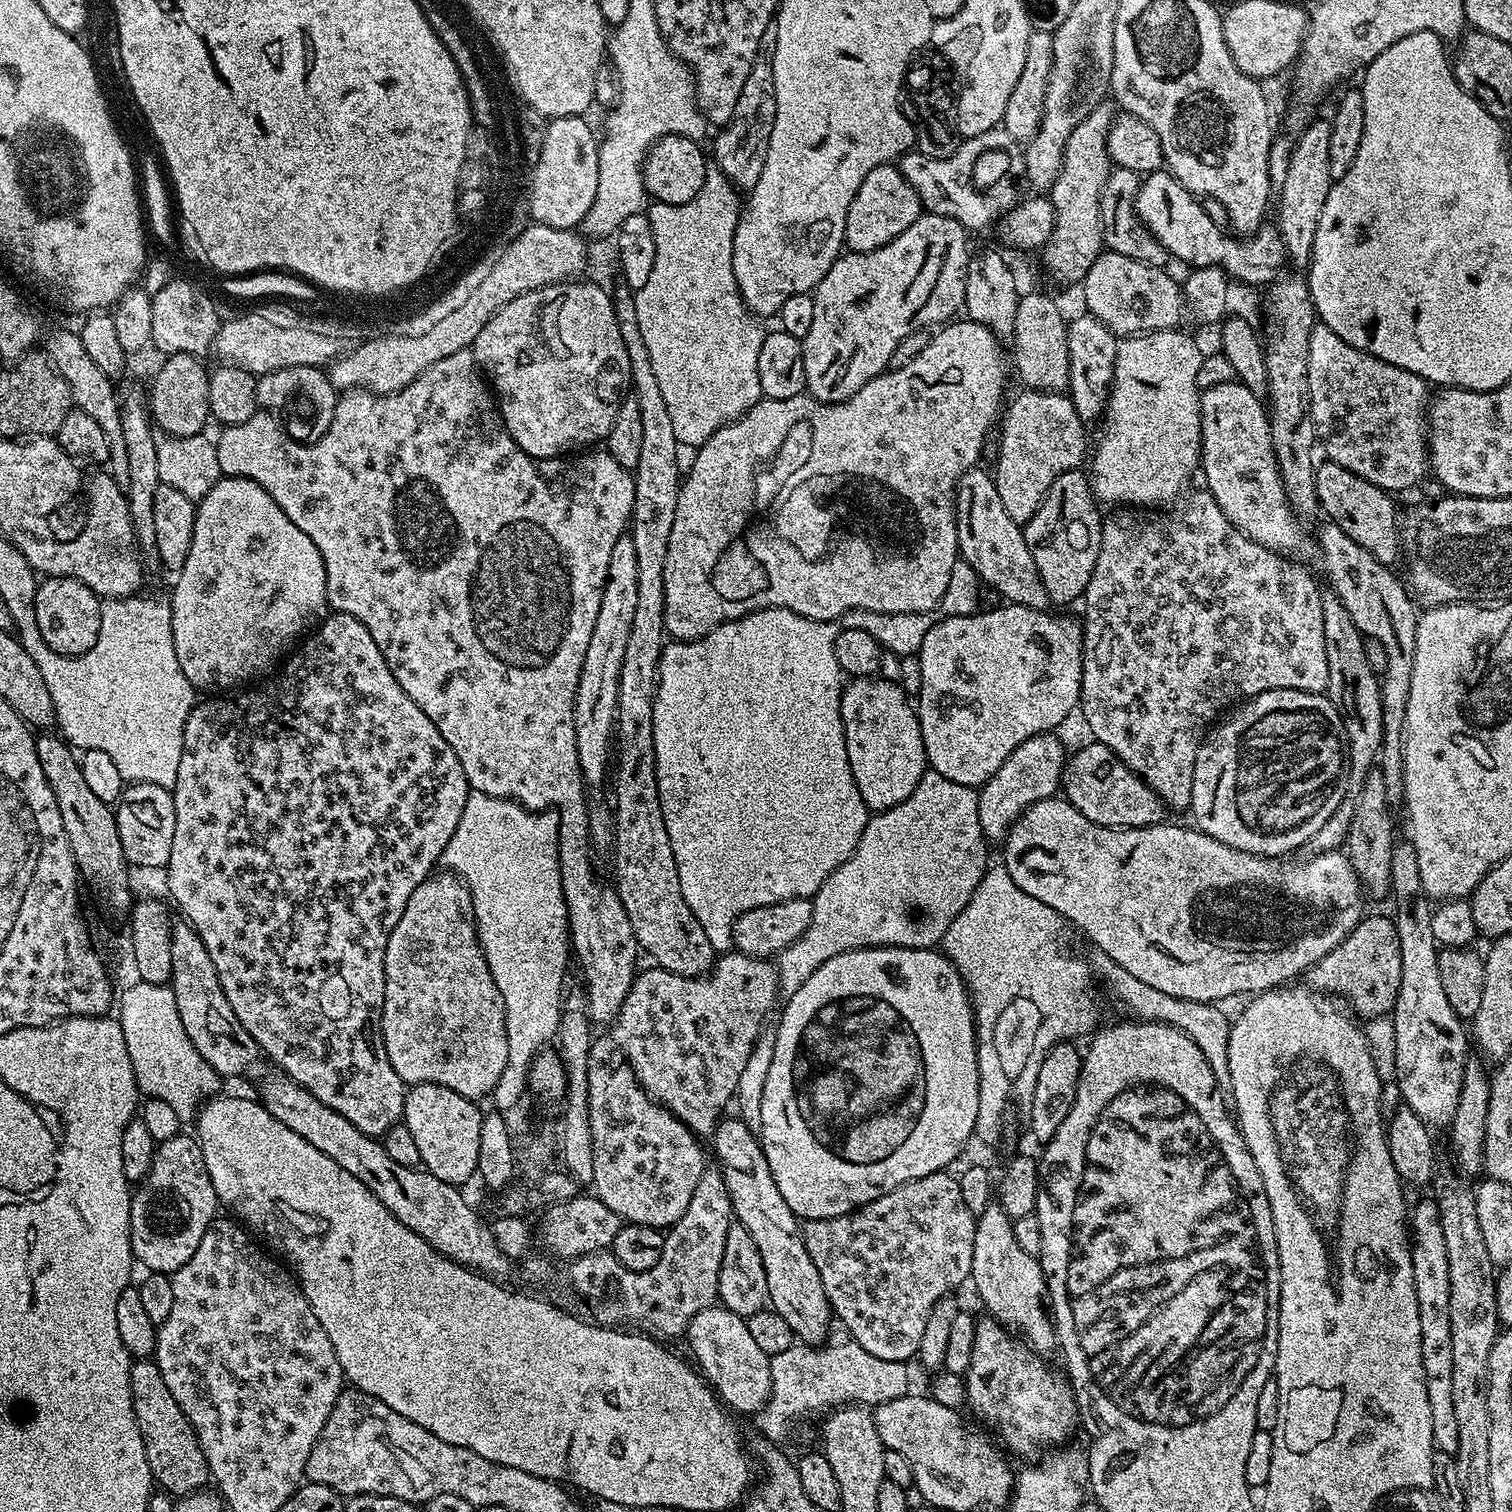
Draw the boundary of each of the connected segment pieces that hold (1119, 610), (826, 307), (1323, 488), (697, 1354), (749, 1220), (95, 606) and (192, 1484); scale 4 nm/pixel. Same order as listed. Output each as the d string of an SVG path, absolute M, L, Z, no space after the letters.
M1201 490L1196 492L1188 500L1188 509L1184 512L1184 524L1188 529L1185 532L1144 532L1144 524L1140 520L1131 520L1128 516L1123 516L1123 511L1112 510L1112 512L1103 517L1102 542L1098 550L1098 562L1094 562L1094 574L1090 574L1090 578L1084 585L1082 593L1082 604L1084 600L1084 620L1082 619L1082 631L1084 634L1084 665L1082 666L1082 686L1080 687L1080 703L1079 711L1084 711L1084 720L1088 723L1088 728L1092 731L1091 739L1095 743L1106 746L1110 751L1121 760L1127 768L1133 772L1135 776L1140 776L1150 787L1160 795L1160 799L1164 801L1169 809L1184 808L1187 809L1192 802L1192 787L1194 786L1194 762L1198 758L1198 750L1204 742L1205 735L1210 725L1221 715L1219 714L1223 708L1231 709L1233 706L1239 705L1245 700L1251 700L1252 697L1268 692L1272 688L1293 688L1294 690L1302 690L1303 692L1323 693L1328 687L1328 672L1326 660L1326 641L1323 634L1323 618L1322 618L1322 598L1321 589L1316 589L1316 580L1303 568L1300 564L1295 564L1292 558L1287 555L1278 553L1274 549L1268 549L1264 545L1250 539L1242 532L1237 532L1232 527L1231 522L1226 518L1226 514L1222 514L1222 510L1218 506L1218 502L1212 497L1211 492Z
M922 214L910 226L906 226L906 230L902 230L902 234L898 234L898 238L886 242L886 246L869 252L849 251L837 258L834 266L830 266L830 270L826 270L826 278L822 278L822 282L818 282L818 286L811 293L814 302L814 319L810 325L810 334L806 334L802 341L804 387L807 395L810 394L816 399L813 401L827 406L849 400L851 396L858 394L858 390L862 390L862 386L866 386L866 382L870 382L888 368L890 354L894 354L894 350L898 350L898 342L902 342L902 338L906 338L906 334L931 329L933 327L931 324L936 324L935 326L943 325L955 317L952 315L956 311L959 313L963 309L964 295L966 294L966 270L968 269L968 257L970 255L968 236L969 233L954 218Z
M1328 460L1325 464L1317 463L1316 470L1316 493L1320 503L1320 511L1333 524L1337 524L1344 533L1358 546L1362 546L1378 562L1392 566L1395 565L1397 556L1402 552L1402 532L1398 527L1398 512L1396 516L1396 504L1391 495L1384 489L1366 482L1358 474L1346 470L1343 463Z
M723 1306L707 1308L694 1314L688 1324L687 1340L692 1347L691 1359L700 1375L708 1381L712 1391L733 1413L755 1414L771 1398L770 1357L762 1354L762 1349L754 1342L745 1317L734 1314Z
M739 1118L721 1119L714 1129L710 1140L710 1148L716 1151L720 1159L718 1171L726 1182L726 1190L730 1194L732 1214L735 1223L741 1224L754 1238L754 1246L758 1246L758 1254L762 1254L762 1266L766 1270L766 1286L768 1287L768 1304L772 1311L782 1314L786 1322L790 1322L793 1337L799 1343L820 1346L828 1339L828 1327L834 1321L832 1307L828 1304L826 1290L822 1290L822 1278L818 1278L818 1270L810 1254L806 1254L806 1242L802 1231L801 1221L786 1206L786 1198L778 1190L778 1182L770 1174L770 1166L766 1162L766 1154L762 1150L757 1133L751 1132Z
M53 576L39 581L34 597L36 625L52 652L63 656L81 656L98 642L101 597L68 576Z
M140 1358L133 1363L130 1394L153 1481L169 1494L194 1492L205 1487L210 1480L206 1454L202 1454L194 1426L190 1426L186 1414L182 1414L182 1406L174 1402L174 1394L170 1394L170 1389L166 1387L162 1370L158 1370L155 1359Z

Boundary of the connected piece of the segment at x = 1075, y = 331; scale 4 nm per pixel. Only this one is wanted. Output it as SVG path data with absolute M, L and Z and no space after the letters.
M1090 314L1076 316L1067 321L1068 353L1070 354L1070 378L1067 395L1072 397L1072 405L1078 418L1085 422L1099 421L1108 403L1108 393L1112 386L1112 371L1116 357L1118 337L1101 320Z

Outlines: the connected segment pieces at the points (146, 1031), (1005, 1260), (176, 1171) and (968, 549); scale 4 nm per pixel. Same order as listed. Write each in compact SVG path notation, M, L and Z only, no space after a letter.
M139 979L133 983L121 996L119 993L118 1019L122 1038L126 1038L130 1066L134 1066L136 1086L145 1097L167 1102L181 1122L191 1121L206 1098L221 1091L222 1077L194 1050L194 1042L186 1038L171 986L151 985Z
M993 1202L976 1216L974 1258L970 1284L980 1291L980 1300L988 1307L987 1315L1005 1326L1017 1324L1019 1335L1037 1354L1048 1354L1057 1343L1053 1321L1046 1311L1046 1285L1039 1259L1019 1246L1012 1229L1013 1219Z
M181 1134L159 1141L150 1170L132 1193L130 1238L133 1257L139 1263L141 1260L148 1272L171 1274L178 1271L194 1258L202 1234L206 1234L212 1221L217 1219L216 1208L216 1191L195 1135Z
M980 466L972 468L956 482L954 503L960 556L985 585L988 583L1001 596L1001 601L1036 608L1040 612L1049 611L1050 601L1042 586L1038 566L1034 566L1030 546L1026 546L1023 527L1006 514L1002 498L998 498L995 479L982 469Z

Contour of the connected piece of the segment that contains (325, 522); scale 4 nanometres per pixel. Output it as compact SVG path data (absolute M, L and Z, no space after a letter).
M467 348L458 350L458 354L450 354L447 358L434 362L434 366L427 368L421 376L414 378L414 382L410 382L400 392L381 394L368 392L364 388L349 388L341 391L334 406L330 426L324 431L322 438L317 440L311 442L293 440L286 428L284 432L283 426L272 416L275 415L271 411L257 410L253 416L246 418L246 422L227 425L221 431L224 433L218 438L215 437L214 443L221 473L224 476L244 476L248 480L258 482L258 486L262 486L262 490L266 490L266 494L270 494L270 498L274 498L274 502L278 502L278 506L282 506L286 518L290 518L290 522L294 522L294 526L298 526L298 530L302 530L302 534L306 534L306 538L310 538L310 542L314 542L314 546L318 546L318 554L322 554L322 562L326 570L326 594L329 605L337 612L345 612L354 618L358 618L358 622L362 622L366 626L366 630L370 630L370 638L374 638L378 650L384 652L388 668L394 674L398 686L402 686L402 690L408 695L410 702L414 702L414 706L418 706L418 710L422 710L422 714L426 714L426 718L430 718L430 722L434 722L438 734L442 734L442 738L446 738L450 750L454 750L454 754L458 754L458 762L462 762L462 770L468 779L469 789L472 792L481 792L499 800L513 801L534 812L555 810L560 813L560 877L562 878L562 898L566 902L566 910L568 911L570 948L574 953L575 963L577 960L581 970L584 971L585 982L583 981L583 983L586 985L588 998L588 1016L592 1019L593 1025L607 1026L611 1024L613 1018L618 1014L618 1010L622 1010L622 1002L626 1002L626 994L630 994L632 981L638 975L638 967L636 968L638 945L634 938L634 926L630 926L630 918L626 918L626 906L622 906L620 896L611 883L603 884L600 881L600 876L596 873L595 866L592 865L591 854L593 855L594 849L590 838L590 826L588 825L588 798L584 787L584 775L580 773L580 763L578 762L578 746L576 745L576 731L574 730L574 706L576 705L578 678L582 674L582 662L586 662L586 646L590 646L590 634L594 634L594 622L598 618L598 606L602 602L602 590L606 582L606 566L610 566L610 554L614 550L614 542L625 533L632 518L635 490L633 473L622 467L606 450L592 450L587 454L576 454L571 458L557 458L555 460L535 460L530 454L522 451L518 442L514 442L514 438L510 438L510 434L504 429L504 419L500 417L497 397L494 395L493 389L486 383L485 377L476 366L476 360Z

